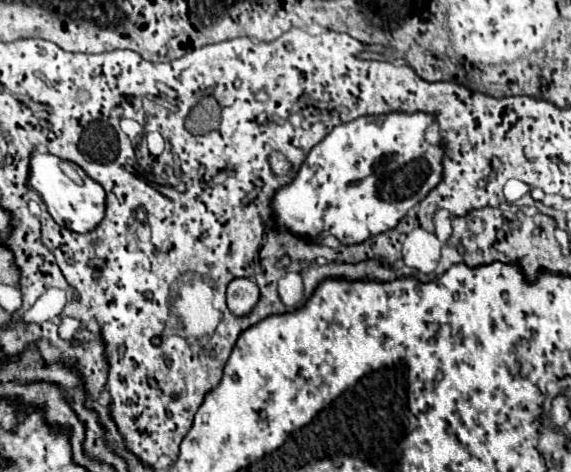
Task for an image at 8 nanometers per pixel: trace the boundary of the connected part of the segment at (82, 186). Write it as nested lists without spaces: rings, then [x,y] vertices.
[[[34,151],[30,157],[28,183],[34,191],[40,193],[42,201],[48,207],[48,213],[60,227],[66,227],[76,233],[88,233],[104,217],[104,189],[73,162],[61,160],[50,153]]]

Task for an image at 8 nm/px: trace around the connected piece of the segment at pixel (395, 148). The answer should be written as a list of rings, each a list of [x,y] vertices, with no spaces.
[[[390,113],[390,115],[368,115],[368,117],[360,117],[360,119],[354,119],[350,123],[344,123],[344,125],[338,125],[332,129],[330,135],[326,135],[306,157],[306,161],[302,163],[298,175],[284,187],[280,187],[274,197],[272,197],[272,219],[274,219],[274,225],[276,229],[284,229],[288,233],[292,233],[294,237],[304,237],[304,239],[310,239],[314,243],[322,243],[324,237],[328,235],[334,235],[342,245],[356,245],[356,243],[362,243],[366,241],[368,237],[372,235],[380,235],[384,231],[390,231],[396,227],[396,223],[414,207],[418,205],[432,187],[438,185],[440,177],[442,177],[442,147],[440,145],[430,145],[426,143],[424,139],[424,131],[426,127],[434,121],[432,115],[426,115],[426,113]]]

